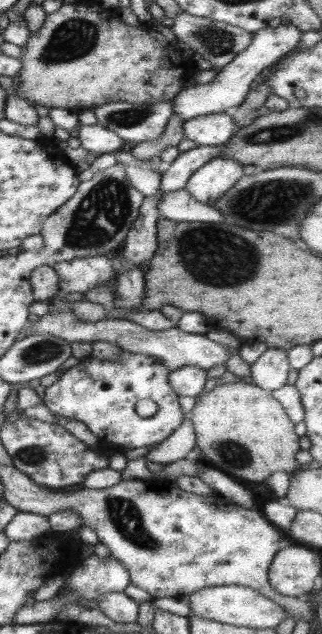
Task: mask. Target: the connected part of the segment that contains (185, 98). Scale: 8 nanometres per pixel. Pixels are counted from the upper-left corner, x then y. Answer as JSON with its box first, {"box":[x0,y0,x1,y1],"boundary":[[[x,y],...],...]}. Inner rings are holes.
{"box":[173,25,300,121],"boundary":[[[279,25],[276,28],[266,26],[252,33],[250,45],[235,55],[232,61],[222,66],[212,81],[204,84],[182,88],[174,97],[173,113],[181,121],[194,119],[200,115],[231,112],[245,98],[250,89],[250,82],[262,69],[268,67],[272,62],[280,59],[280,56],[288,54],[294,49],[299,38],[300,31],[292,25]]]}

